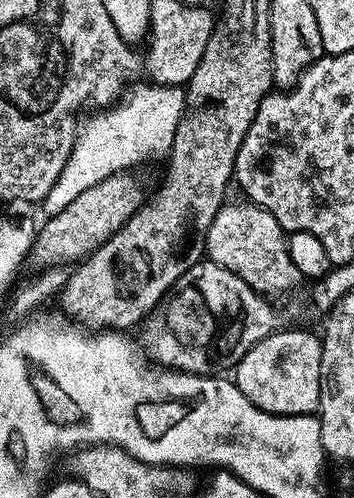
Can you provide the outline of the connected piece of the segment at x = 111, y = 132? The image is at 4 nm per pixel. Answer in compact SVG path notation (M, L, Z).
M139 83L129 86L115 105L97 110L85 123L83 120L74 149L56 182L56 190L44 198L45 216L62 213L70 201L78 198L78 193L86 193L86 189L106 181L106 177L131 172L136 169L132 167L146 162L151 155L164 157L172 150L174 129L178 129L178 121L184 116L185 88Z

